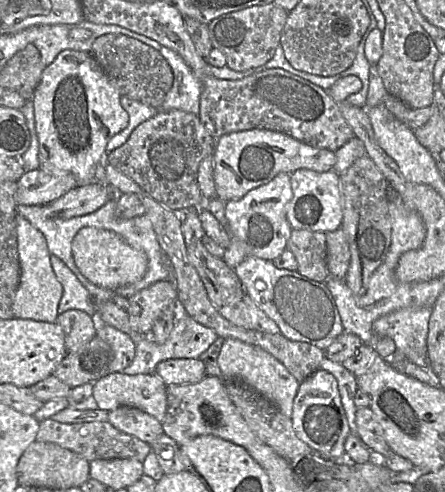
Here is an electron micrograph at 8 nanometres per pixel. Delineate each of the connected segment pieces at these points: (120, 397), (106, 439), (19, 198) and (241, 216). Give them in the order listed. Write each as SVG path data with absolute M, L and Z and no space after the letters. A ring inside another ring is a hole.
M108 373L93 383L92 397L96 400L98 408L107 412L120 406L128 406L152 415L160 423L165 418L166 384L155 373Z
M50 418L40 422L36 440L50 442L73 451L88 462L97 459L132 458L143 463L149 452L150 444L116 429L109 421L84 423L61 423Z
M41 168L26 171L17 182L16 205L46 205L75 188L72 174L52 174Z
M280 173L269 183L252 189L240 200L225 202L225 218L230 244L222 260L234 270L250 256L273 261L287 248L292 228L286 218L286 206L292 198L291 174Z

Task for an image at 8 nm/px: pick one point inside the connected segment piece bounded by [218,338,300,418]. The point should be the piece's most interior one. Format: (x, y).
(250, 365)

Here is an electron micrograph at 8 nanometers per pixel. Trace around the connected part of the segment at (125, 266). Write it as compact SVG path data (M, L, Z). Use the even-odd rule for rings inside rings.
M95 227L81 228L72 241L74 262L91 283L106 289L128 285L139 281L148 268L147 255L130 246L117 233Z

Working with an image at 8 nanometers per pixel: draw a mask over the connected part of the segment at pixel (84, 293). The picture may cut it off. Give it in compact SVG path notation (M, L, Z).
M55 255L50 256L50 262L57 279L63 286L63 295L58 306L59 314L70 309L84 311L90 316L98 312L97 305L89 292L66 264Z

